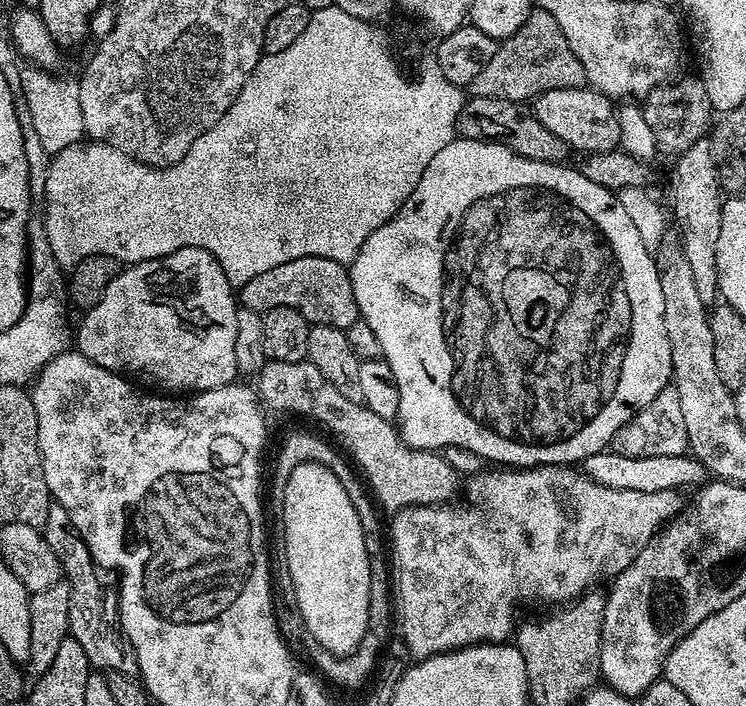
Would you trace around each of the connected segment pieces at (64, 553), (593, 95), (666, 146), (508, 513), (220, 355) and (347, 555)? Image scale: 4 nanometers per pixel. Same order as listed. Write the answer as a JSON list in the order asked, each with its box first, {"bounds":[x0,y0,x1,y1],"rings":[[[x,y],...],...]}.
[{"bounds":[42,503,140,676],"rings":[[[52,503],[42,531],[46,546],[50,546],[50,550],[54,550],[54,554],[60,559],[63,579],[67,581],[72,592],[68,626],[71,639],[76,640],[78,646],[82,646],[82,650],[86,650],[86,658],[93,669],[136,676],[140,667],[134,646],[120,629],[117,609],[108,605],[108,596],[104,593],[103,582],[100,581],[98,565],[92,559],[86,542],[70,522],[70,514],[66,514],[66,510],[62,510],[60,504]]]},{"bounds":[532,86,621,155],"rings":[[[576,86],[570,88],[555,88],[544,91],[540,96],[535,97],[532,104],[535,116],[546,130],[562,138],[565,145],[573,151],[580,151],[580,154],[592,155],[594,153],[613,152],[620,145],[621,124],[618,122],[617,109],[611,97],[602,95],[591,86]]]},{"bounds":[642,75,714,158],"rings":[[[695,75],[686,76],[658,85],[642,100],[646,126],[650,126],[650,131],[654,134],[657,149],[661,153],[665,152],[669,158],[681,156],[686,150],[690,150],[690,146],[694,146],[694,142],[705,139],[714,120],[714,109],[703,80]]]},{"bounds":[390,464,686,658],"rings":[[[541,464],[535,468],[521,468],[519,470],[492,470],[496,472],[481,471],[475,477],[476,480],[468,488],[468,500],[476,508],[448,508],[452,506],[413,506],[411,508],[402,508],[399,512],[391,517],[392,519],[392,536],[390,532],[390,572],[394,577],[394,608],[398,613],[398,632],[403,636],[405,644],[408,647],[409,657],[412,658],[427,658],[430,656],[440,656],[444,652],[457,652],[460,648],[470,648],[474,644],[503,644],[515,633],[518,627],[518,619],[516,620],[516,607],[519,604],[552,604],[548,606],[564,606],[573,600],[580,599],[585,592],[593,587],[592,584],[600,575],[608,576],[607,578],[615,577],[621,572],[625,572],[630,566],[630,562],[634,562],[634,558],[644,549],[649,542],[659,533],[660,529],[668,523],[669,520],[675,520],[676,515],[682,511],[686,503],[686,496],[683,491],[670,488],[661,492],[639,492],[634,489],[620,490],[611,488],[605,484],[600,484],[597,480],[591,480],[583,471],[577,470],[572,466],[561,466],[558,464]]]},{"bounds":[74,248,238,394],"rings":[[[183,248],[182,250],[174,250],[174,254],[166,254],[157,260],[143,260],[137,264],[121,267],[117,271],[116,277],[110,282],[110,286],[106,286],[102,298],[98,298],[96,305],[83,313],[84,321],[81,322],[80,329],[77,332],[75,329],[74,332],[74,344],[76,340],[75,347],[84,356],[90,358],[90,362],[94,362],[111,372],[121,374],[141,372],[142,375],[149,376],[152,380],[157,380],[164,387],[161,389],[167,390],[172,394],[184,394],[180,392],[195,394],[197,392],[205,392],[206,390],[214,390],[218,386],[226,386],[227,384],[233,383],[238,376],[236,366],[236,339],[238,338],[237,307],[238,296],[234,291],[234,285],[226,278],[222,266],[218,266],[216,259],[206,249]]]},{"bounds":[282,461,370,656],"rings":[[[308,461],[304,465],[294,468],[294,472],[288,476],[285,490],[284,500],[284,528],[282,533],[282,549],[285,552],[285,560],[289,562],[289,576],[292,579],[292,592],[296,595],[296,605],[300,611],[302,622],[306,626],[306,630],[310,630],[310,634],[314,634],[314,638],[326,650],[330,650],[330,654],[335,656],[348,656],[362,642],[368,630],[368,615],[370,614],[370,558],[367,556],[366,538],[362,530],[362,522],[358,518],[358,513],[354,510],[354,505],[350,502],[350,494],[342,488],[342,484],[334,478],[334,474],[326,468],[326,466],[315,464],[314,461]]]}]

